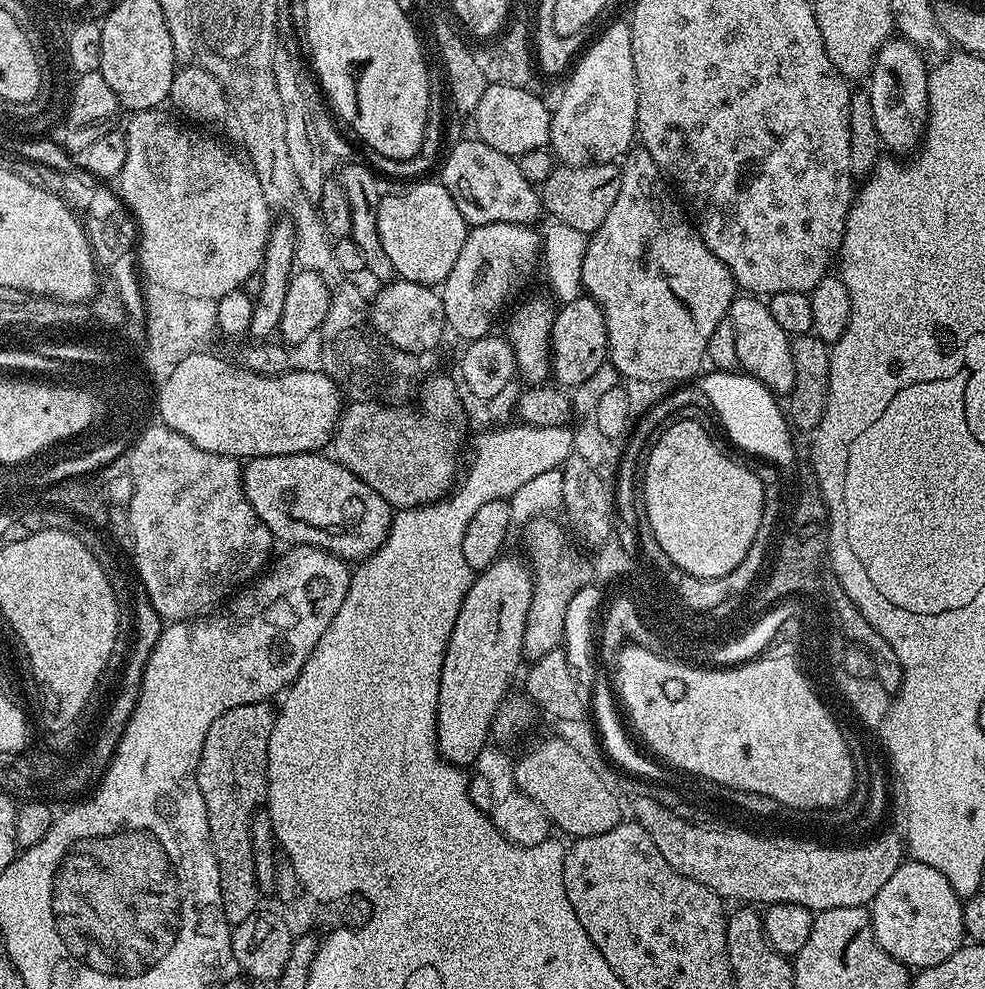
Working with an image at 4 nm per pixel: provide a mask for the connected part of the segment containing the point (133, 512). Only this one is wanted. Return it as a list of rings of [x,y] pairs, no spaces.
[[[156,422],[145,428],[145,430],[141,431],[140,434],[135,437],[134,443],[127,453],[126,461],[127,460],[128,467],[126,468],[133,480],[133,497],[130,498],[130,502],[126,507],[126,513],[128,513],[126,528],[132,532],[132,560],[134,561],[134,572],[141,576],[141,582],[148,594],[148,601],[154,606],[156,613],[165,621],[175,622],[177,620],[190,620],[207,613],[209,610],[215,609],[229,593],[239,589],[245,582],[251,581],[253,577],[269,563],[268,555],[272,552],[274,537],[272,532],[262,522],[262,518],[258,518],[258,514],[254,514],[254,506],[250,506],[250,502],[246,498],[246,494],[244,493],[242,464],[237,457],[223,456],[222,454],[214,454],[210,450],[202,450],[198,446],[194,446],[194,442],[190,442],[190,438],[186,438],[182,434],[178,434],[172,428],[168,428],[164,424]]]

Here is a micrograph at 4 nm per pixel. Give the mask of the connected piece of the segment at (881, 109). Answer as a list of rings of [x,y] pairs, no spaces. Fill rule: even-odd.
[[[889,38],[878,50],[872,63],[872,71],[866,77],[866,91],[870,98],[870,106],[874,110],[874,126],[880,135],[880,143],[889,153],[911,153],[919,145],[924,127],[928,124],[928,73],[930,64],[927,64],[925,53],[916,48],[907,38]]]

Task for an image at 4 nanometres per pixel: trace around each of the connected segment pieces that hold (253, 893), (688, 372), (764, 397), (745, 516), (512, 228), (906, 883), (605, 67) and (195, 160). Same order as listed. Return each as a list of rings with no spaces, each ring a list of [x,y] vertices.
[[[250,702],[214,718],[210,730],[206,730],[206,742],[196,767],[198,790],[202,790],[206,802],[212,849],[216,851],[220,871],[222,910],[232,926],[246,922],[250,914],[258,911],[256,903],[262,895],[255,876],[251,824],[268,798],[268,747],[276,721],[272,706],[268,702]]]
[[[632,150],[623,157],[620,169],[620,189],[618,198],[614,198],[614,206],[610,206],[610,214],[606,214],[606,222],[598,226],[596,232],[591,233],[588,245],[586,246],[586,258],[582,258],[582,282],[584,283],[584,292],[591,296],[594,303],[600,305],[602,314],[606,318],[606,334],[608,335],[608,360],[617,370],[625,381],[645,380],[646,383],[660,384],[663,380],[682,380],[678,382],[691,381],[692,375],[700,368],[700,363],[704,364],[707,350],[707,343],[710,342],[710,336],[714,333],[714,328],[720,322],[725,320],[728,314],[728,307],[738,295],[736,281],[732,279],[730,270],[718,259],[714,253],[708,249],[706,242],[696,231],[695,223],[686,215],[685,209],[676,205],[677,197],[668,193],[670,189],[669,181],[663,172],[650,158],[650,154],[643,150]]]
[[[709,371],[698,385],[708,397],[712,412],[716,412],[731,442],[747,455],[756,452],[778,460],[780,464],[793,464],[794,436],[781,406],[772,404],[770,396],[758,386],[758,381],[747,373],[733,371]]]
[[[686,418],[669,423],[647,450],[643,472],[642,512],[645,517],[648,515],[648,524],[656,539],[655,547],[668,556],[670,563],[676,564],[686,576],[714,580],[729,574],[746,558],[747,550],[762,522],[764,484],[755,476],[751,467],[743,468],[738,461],[731,460],[712,441],[711,434],[698,421],[684,419]]]
[[[478,224],[469,227],[454,270],[439,289],[449,333],[471,342],[489,335],[496,315],[532,280],[542,260],[542,236],[527,224]]]
[[[913,859],[901,863],[894,870],[894,874],[890,875],[870,903],[872,929],[882,950],[886,950],[886,954],[912,970],[938,966],[938,962],[946,962],[950,954],[962,947],[966,940],[962,922],[963,909],[962,897],[954,890],[954,886],[950,886],[950,882],[946,882],[946,878],[942,878],[942,874],[934,870],[934,866],[926,866]]]
[[[627,23],[610,25],[592,45],[589,43],[583,49],[582,55],[575,61],[568,78],[568,85],[565,86],[556,108],[554,104],[552,112],[550,148],[555,159],[561,165],[574,168],[583,164],[611,164],[619,161],[633,147],[637,139],[638,90],[634,74],[631,27]]]
[[[164,110],[150,112],[137,112],[131,117],[128,128],[124,132],[126,138],[125,165],[122,166],[118,177],[118,195],[124,201],[124,207],[132,213],[138,229],[138,268],[143,279],[150,284],[157,284],[166,290],[174,290],[174,294],[182,294],[190,298],[206,298],[207,300],[220,300],[231,291],[244,286],[248,276],[255,277],[259,273],[264,261],[264,246],[268,241],[270,227],[270,209],[266,198],[262,194],[262,186],[258,182],[256,172],[243,159],[239,160],[228,148],[223,148],[216,140],[207,140],[188,128],[179,124],[179,119],[171,120]]]

